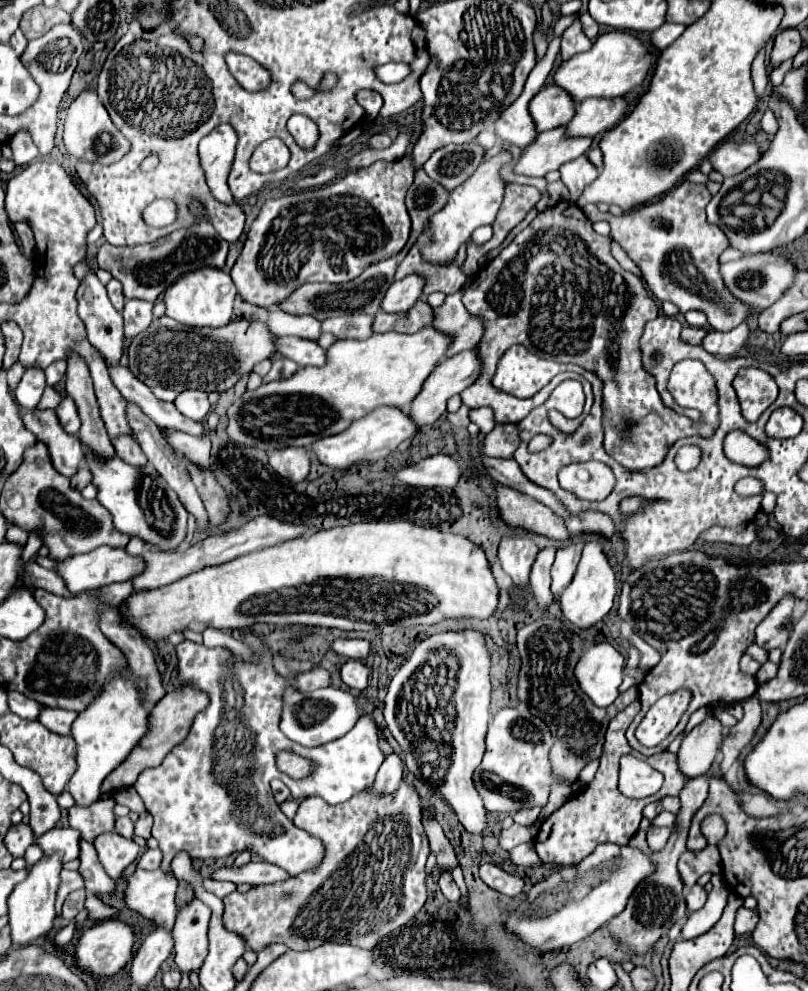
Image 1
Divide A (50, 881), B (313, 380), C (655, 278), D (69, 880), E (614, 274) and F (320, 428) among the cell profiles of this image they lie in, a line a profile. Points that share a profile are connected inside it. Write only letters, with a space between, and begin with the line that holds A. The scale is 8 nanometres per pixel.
A
B F
C
D
E

